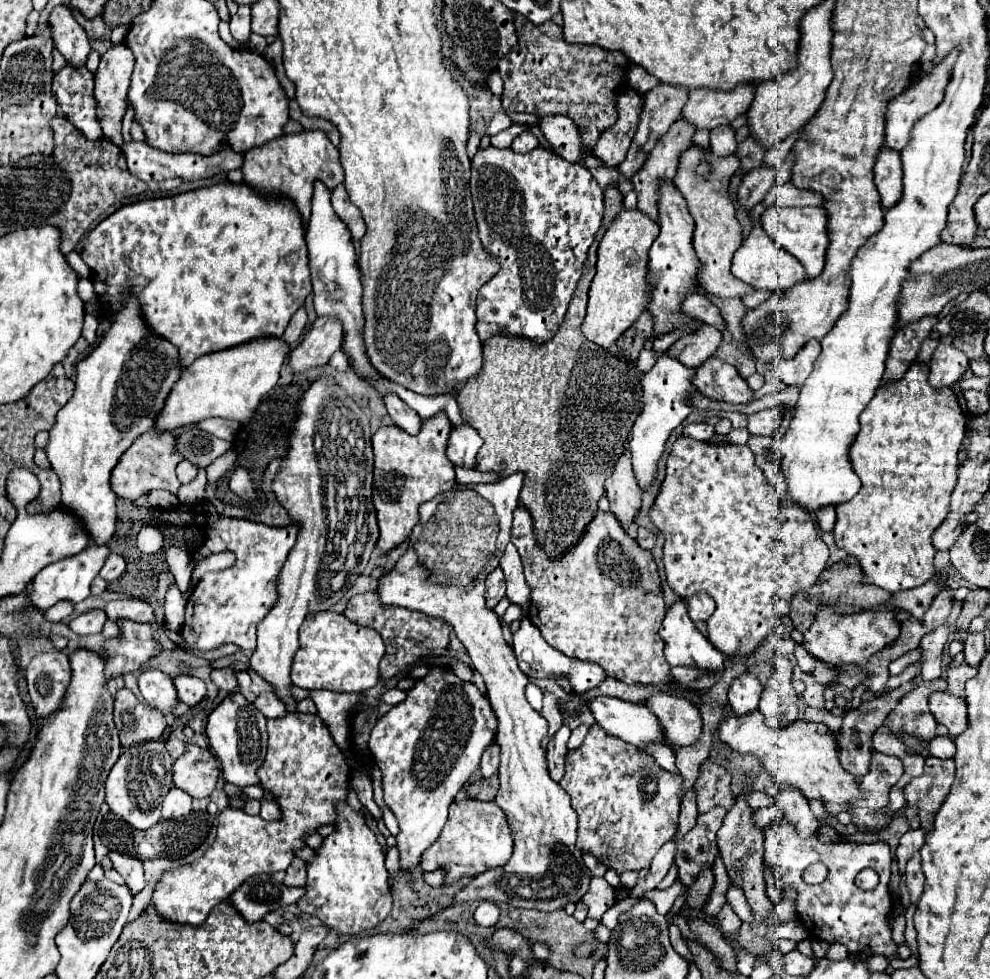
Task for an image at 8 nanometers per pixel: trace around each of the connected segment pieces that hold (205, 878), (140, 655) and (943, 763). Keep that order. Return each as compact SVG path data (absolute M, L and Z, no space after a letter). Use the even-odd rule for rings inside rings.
M288 713L278 719L268 721L268 753L258 769L258 777L262 787L274 797L274 801L282 809L280 821L264 821L262 817L250 817L248 813L240 809L226 807L218 815L218 835L212 847L194 863L180 865L168 869L154 893L150 905L156 909L158 917L170 923L182 923L182 925L202 925L206 921L206 915L210 909L228 895L238 889L250 875L256 873L276 873L284 871L290 861L294 859L294 851L304 847L304 837L316 833L320 825L332 825L334 823L334 803L338 799L346 799L346 785L348 785L348 765L344 761L342 751L334 745L334 739L328 733L328 727L322 723L318 715L306 715L306 713Z
M118 621L118 627L122 629L122 637L110 639L106 643L110 651L106 657L108 679L122 677L124 673L140 669L156 653L156 645L150 635L150 625Z
M928 757L924 775L912 779L910 785L904 789L908 805L920 807L920 819L926 833L932 831L934 815L940 809L946 795L950 793L952 781L954 781L954 761Z

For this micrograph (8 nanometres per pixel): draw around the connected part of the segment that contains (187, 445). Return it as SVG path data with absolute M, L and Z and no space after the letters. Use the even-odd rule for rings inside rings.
M188 427L184 429L184 433L178 435L178 451L182 451L184 459L194 463L196 467L208 467L228 449L230 449L228 441L222 441L198 427Z

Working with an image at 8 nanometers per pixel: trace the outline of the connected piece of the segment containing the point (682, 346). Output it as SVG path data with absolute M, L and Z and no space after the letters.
M706 325L702 327L702 331L698 331L698 335L680 337L666 353L668 357L678 359L686 367L698 367L698 363L702 363L706 355L716 353L720 341L722 341L722 333L716 327Z

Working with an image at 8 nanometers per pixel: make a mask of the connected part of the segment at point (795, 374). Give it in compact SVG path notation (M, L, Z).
M810 341L806 347L794 357L786 361L778 361L778 375L786 387L800 387L812 371L816 357L820 355L820 341Z

